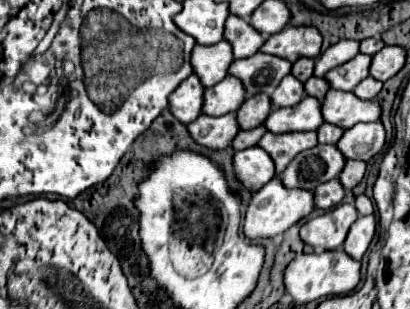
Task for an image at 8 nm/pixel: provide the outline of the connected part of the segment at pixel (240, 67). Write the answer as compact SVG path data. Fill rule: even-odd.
M256 52L250 58L234 60L228 68L228 74L242 82L246 98L250 98L260 92L272 94L272 90L276 90L276 86L290 72L290 68L292 64L288 64L284 58Z

